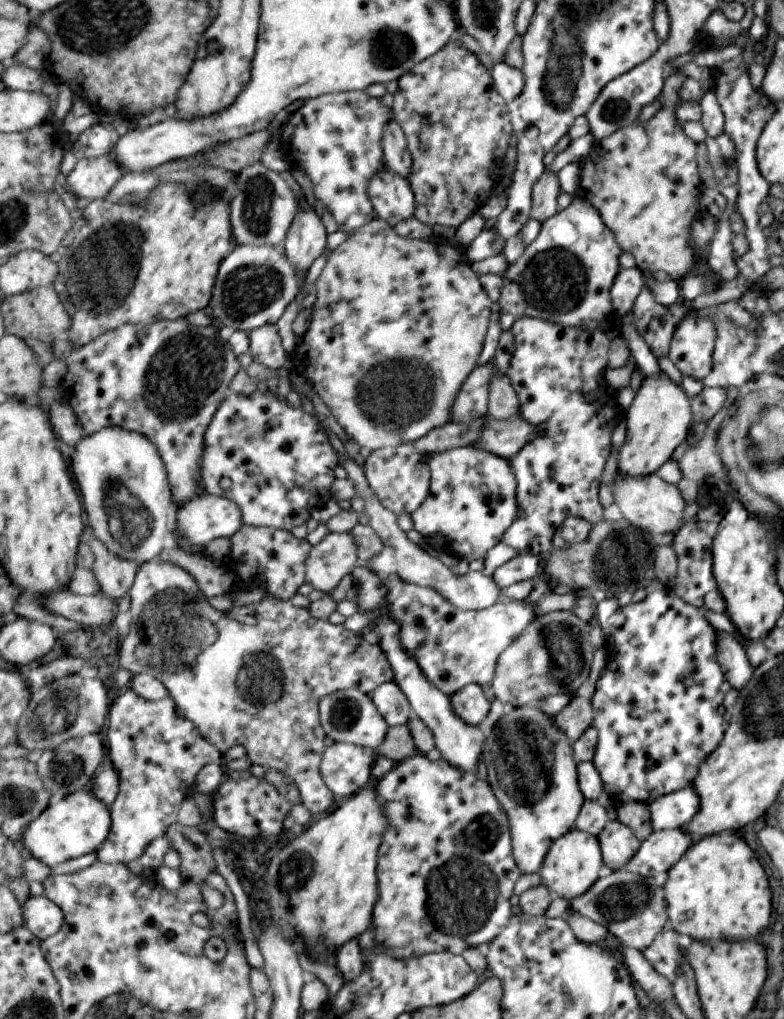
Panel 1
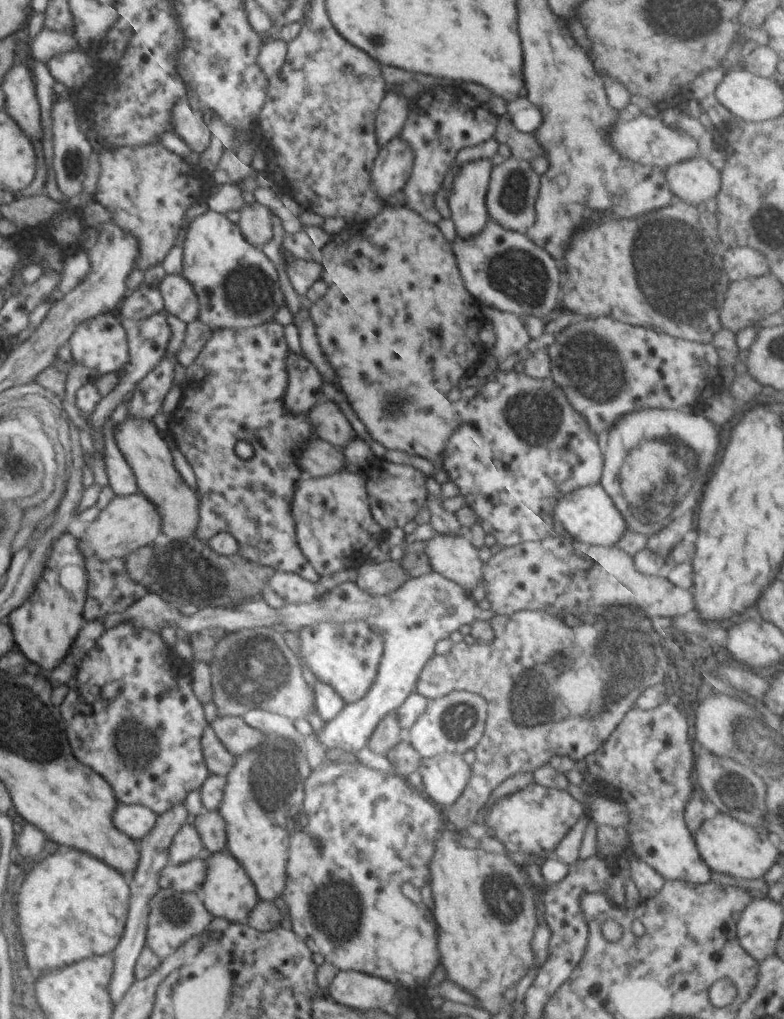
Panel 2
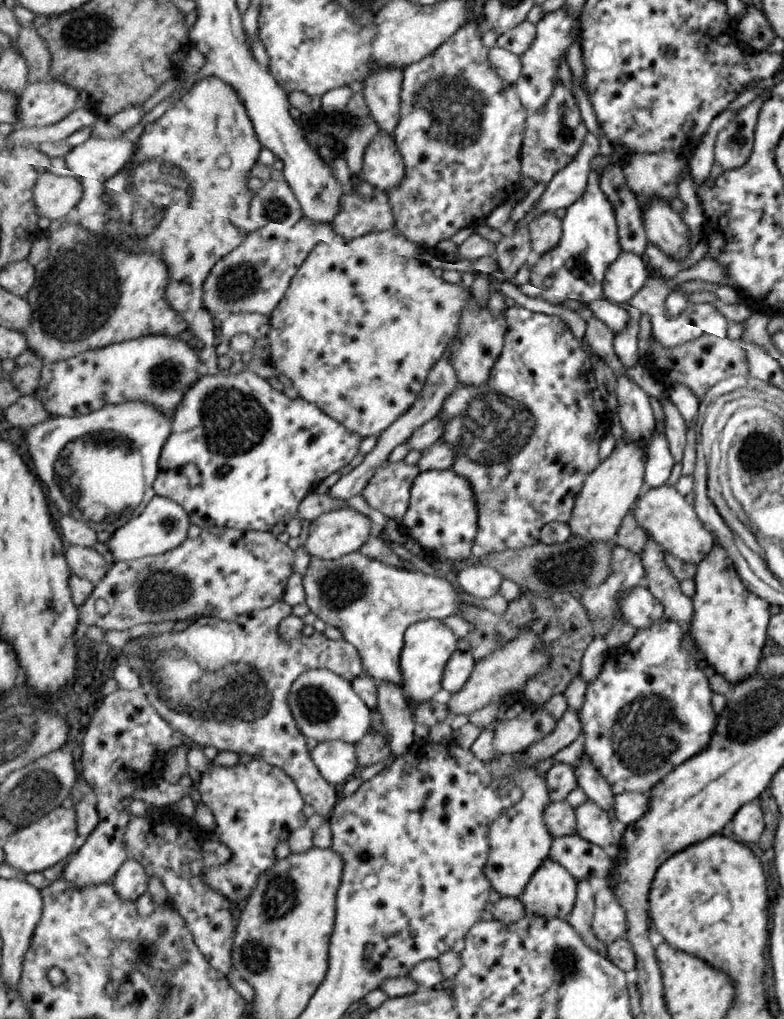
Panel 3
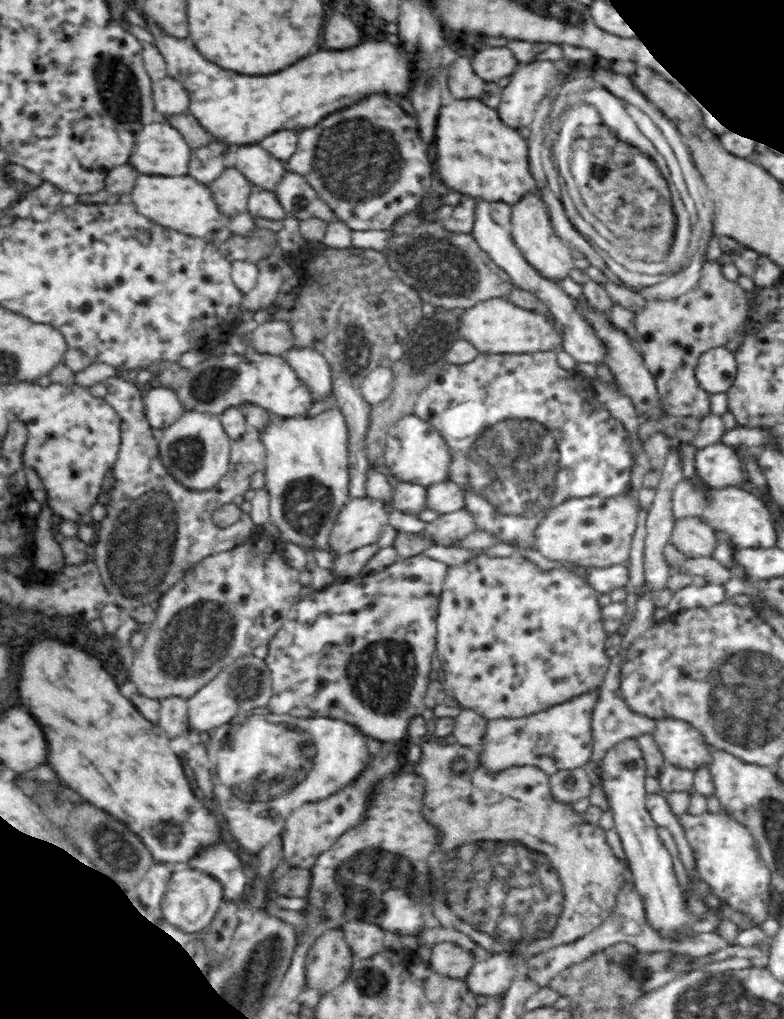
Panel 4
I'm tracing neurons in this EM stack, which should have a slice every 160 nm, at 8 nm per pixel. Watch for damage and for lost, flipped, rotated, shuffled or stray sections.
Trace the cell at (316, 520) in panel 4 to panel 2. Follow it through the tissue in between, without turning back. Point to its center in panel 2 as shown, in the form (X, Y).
(410, 622)

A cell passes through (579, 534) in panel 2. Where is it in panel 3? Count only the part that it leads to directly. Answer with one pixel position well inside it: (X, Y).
(162, 527)

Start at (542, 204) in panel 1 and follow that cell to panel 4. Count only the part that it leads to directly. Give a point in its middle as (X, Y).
(693, 539)

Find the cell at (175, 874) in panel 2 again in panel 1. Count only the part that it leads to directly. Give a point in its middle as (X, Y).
(657, 855)

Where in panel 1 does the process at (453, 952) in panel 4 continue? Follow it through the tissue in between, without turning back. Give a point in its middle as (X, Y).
(92, 178)

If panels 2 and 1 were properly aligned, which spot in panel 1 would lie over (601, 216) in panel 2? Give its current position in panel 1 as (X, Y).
(172, 227)

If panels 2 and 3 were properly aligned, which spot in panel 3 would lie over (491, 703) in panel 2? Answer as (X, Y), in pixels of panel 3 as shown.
(291, 689)

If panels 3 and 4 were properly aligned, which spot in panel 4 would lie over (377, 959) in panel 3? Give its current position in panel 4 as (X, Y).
(18, 255)

